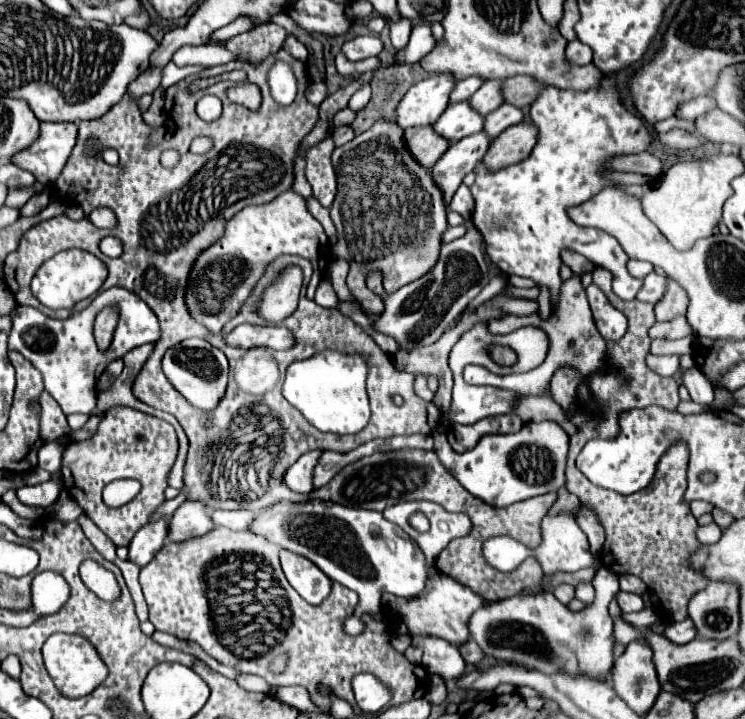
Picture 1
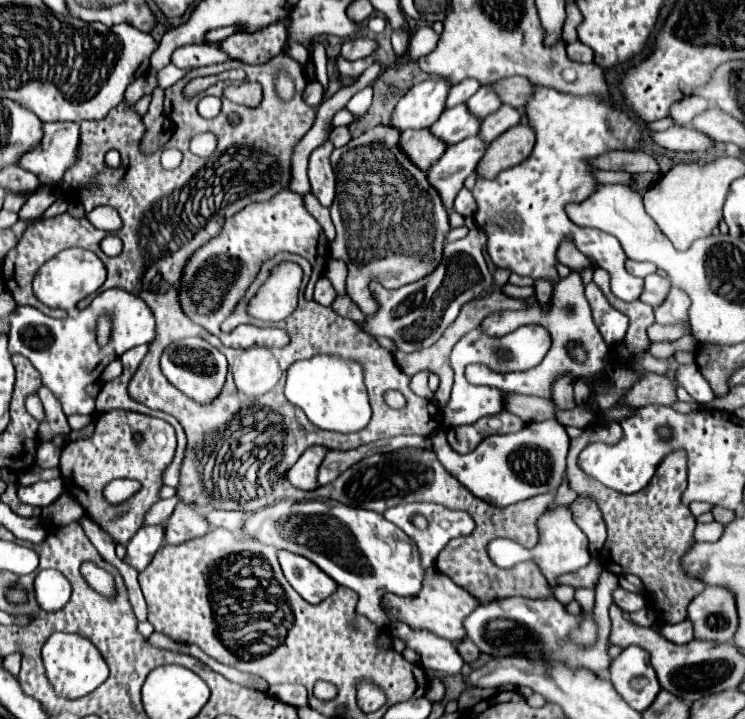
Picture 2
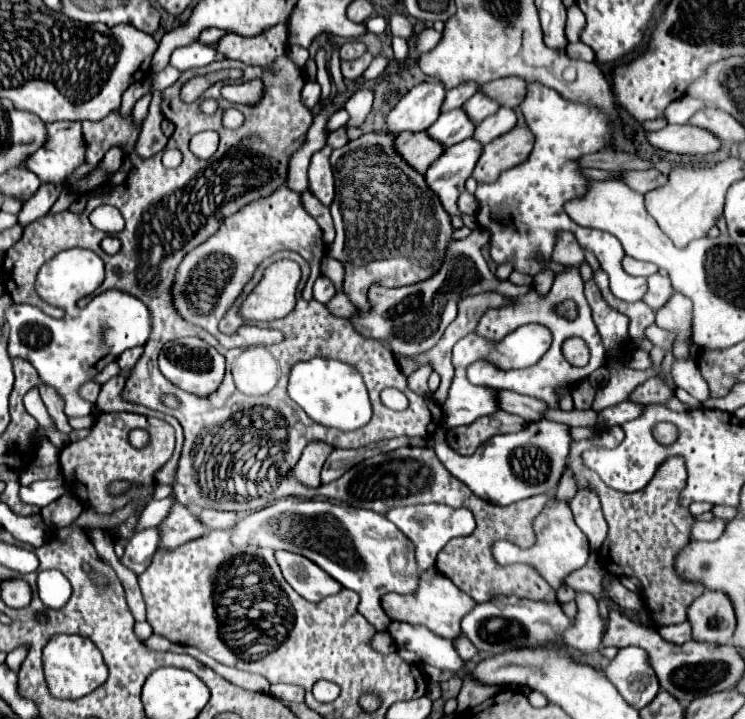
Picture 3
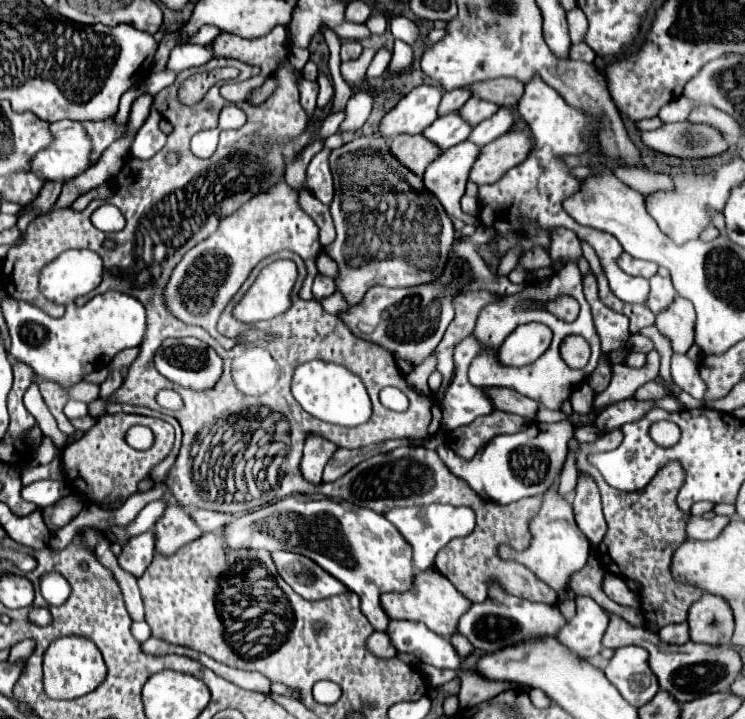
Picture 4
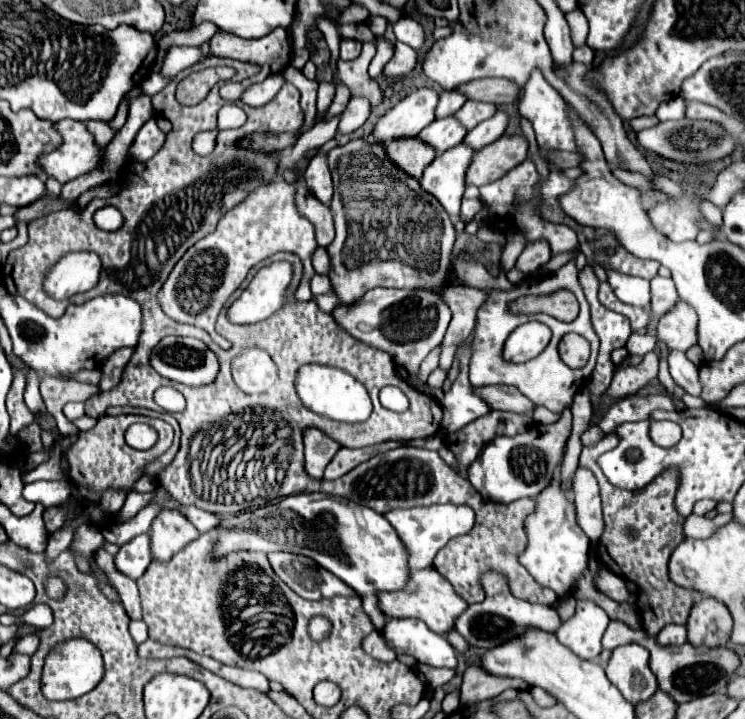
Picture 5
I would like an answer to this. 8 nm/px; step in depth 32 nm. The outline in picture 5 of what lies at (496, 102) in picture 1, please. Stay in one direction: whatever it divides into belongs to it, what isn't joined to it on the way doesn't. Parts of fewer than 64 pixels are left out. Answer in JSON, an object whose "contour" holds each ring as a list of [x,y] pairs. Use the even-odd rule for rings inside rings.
{"contour":[[[468,100],[464,104],[464,108],[460,108],[460,112],[456,112],[456,120],[464,126],[464,128],[474,128],[476,124],[488,120],[490,116],[496,114],[496,106],[494,104],[486,104],[486,102],[474,102],[474,100]]]}

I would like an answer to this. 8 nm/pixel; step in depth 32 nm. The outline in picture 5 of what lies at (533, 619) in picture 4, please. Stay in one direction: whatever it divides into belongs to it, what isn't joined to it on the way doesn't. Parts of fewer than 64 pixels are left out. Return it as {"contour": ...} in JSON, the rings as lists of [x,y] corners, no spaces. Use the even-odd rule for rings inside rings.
{"contour":[[[482,574],[480,584],[486,592],[486,600],[482,604],[470,604],[454,622],[456,632],[460,632],[464,636],[464,640],[472,646],[488,650],[488,648],[494,648],[494,646],[506,642],[508,638],[522,634],[526,626],[536,626],[546,632],[556,632],[558,626],[562,624],[552,606],[526,604],[524,600],[516,600],[510,594],[510,590],[506,586],[506,578],[502,574]]]}

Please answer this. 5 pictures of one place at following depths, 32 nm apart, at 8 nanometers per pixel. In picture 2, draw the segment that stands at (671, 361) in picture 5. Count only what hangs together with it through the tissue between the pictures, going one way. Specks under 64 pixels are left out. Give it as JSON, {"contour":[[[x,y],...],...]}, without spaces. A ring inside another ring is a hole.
{"contour":[[[678,364],[676,368],[676,384],[684,386],[686,392],[698,402],[698,404],[706,404],[714,398],[710,384],[704,380],[704,376],[700,374],[698,366],[692,364]]]}

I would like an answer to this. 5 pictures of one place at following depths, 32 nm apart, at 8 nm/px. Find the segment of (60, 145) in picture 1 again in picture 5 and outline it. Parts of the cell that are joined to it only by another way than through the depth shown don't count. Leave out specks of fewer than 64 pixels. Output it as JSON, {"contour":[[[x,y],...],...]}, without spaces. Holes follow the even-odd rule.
{"contour":[[[60,120],[56,122],[64,142],[58,150],[40,158],[46,176],[54,176],[60,184],[66,184],[82,174],[88,174],[102,164],[104,150],[96,144],[84,122]]]}

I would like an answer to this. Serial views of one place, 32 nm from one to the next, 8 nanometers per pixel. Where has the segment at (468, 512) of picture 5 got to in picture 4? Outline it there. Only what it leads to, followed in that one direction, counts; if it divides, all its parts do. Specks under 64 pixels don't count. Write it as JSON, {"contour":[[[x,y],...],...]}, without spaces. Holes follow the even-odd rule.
{"contour":[[[430,504],[430,506],[412,506],[396,508],[386,514],[386,518],[398,528],[402,538],[412,546],[412,566],[416,572],[422,572],[434,566],[434,558],[440,548],[444,548],[452,538],[466,536],[474,528],[474,512],[468,506],[448,506],[448,504]]]}

